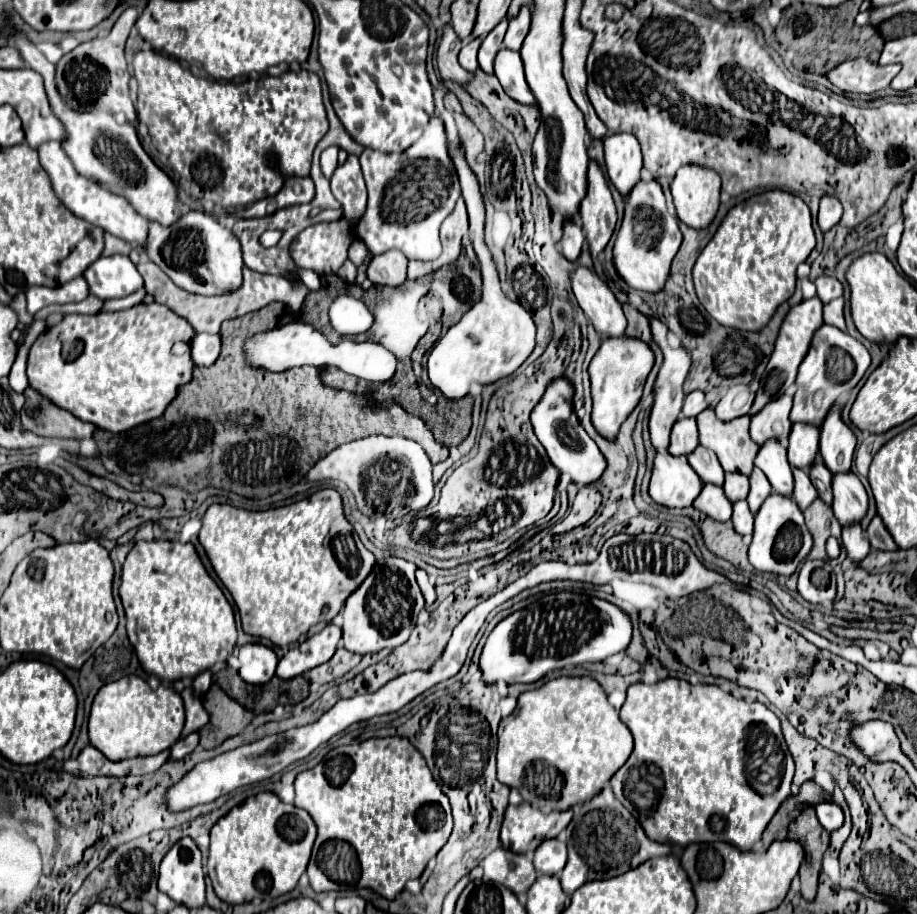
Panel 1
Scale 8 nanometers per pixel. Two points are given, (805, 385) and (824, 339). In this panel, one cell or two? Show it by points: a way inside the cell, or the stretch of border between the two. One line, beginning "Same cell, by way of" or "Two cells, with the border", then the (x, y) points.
Same cell, by way of (805, 384), (812, 371)

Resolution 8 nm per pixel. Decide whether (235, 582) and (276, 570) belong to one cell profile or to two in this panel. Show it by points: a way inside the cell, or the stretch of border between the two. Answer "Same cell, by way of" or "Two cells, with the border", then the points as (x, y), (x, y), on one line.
Same cell, by way of (251, 562)

